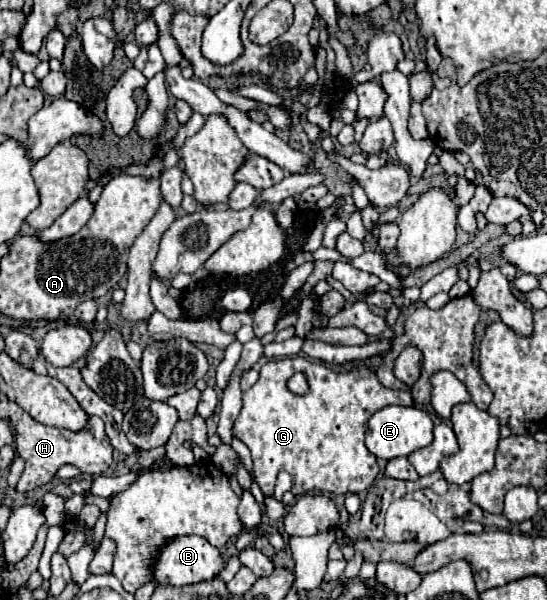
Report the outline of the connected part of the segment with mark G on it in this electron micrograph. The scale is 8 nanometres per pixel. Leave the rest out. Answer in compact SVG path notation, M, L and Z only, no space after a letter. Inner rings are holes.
M301 356L285 358L285 360L269 360L259 370L259 380L253 388L243 392L243 406L237 416L233 433L250 449L253 461L253 471L257 476L259 488L266 496L272 496L275 487L275 476L279 470L287 470L293 478L293 494L303 496L309 490L321 490L331 494L359 494L365 492L379 474L379 466L375 456L365 446L365 428L367 420L373 412L399 404L399 406L413 406L409 392L397 392L385 388L377 376L367 370L363 364L353 366L351 370L339 370L333 366L325 366L323 362L307 360ZM297 372L305 372L309 378L309 394L297 396L287 390L287 380Z

